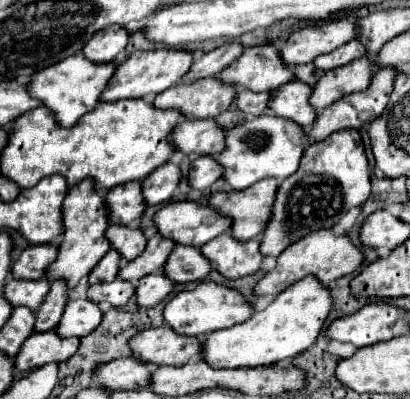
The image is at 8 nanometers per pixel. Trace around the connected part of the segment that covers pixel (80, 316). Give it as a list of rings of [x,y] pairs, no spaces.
[[[69,299],[55,331],[63,335],[63,339],[65,337],[83,337],[101,323],[101,317],[103,313],[99,305],[91,303],[89,299],[75,299],[75,301]]]

